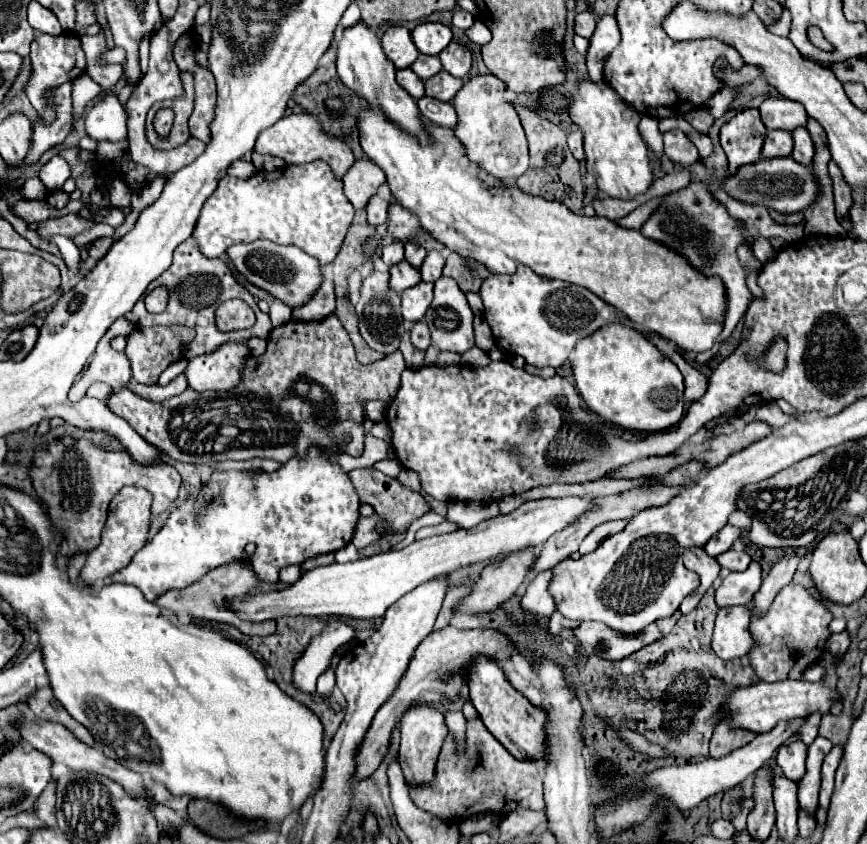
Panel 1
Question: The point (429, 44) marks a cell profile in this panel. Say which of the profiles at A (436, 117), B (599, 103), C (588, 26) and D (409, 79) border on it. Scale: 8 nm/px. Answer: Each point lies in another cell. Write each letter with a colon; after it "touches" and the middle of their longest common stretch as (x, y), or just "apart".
A: apart
B: apart
C: apart
D: apart

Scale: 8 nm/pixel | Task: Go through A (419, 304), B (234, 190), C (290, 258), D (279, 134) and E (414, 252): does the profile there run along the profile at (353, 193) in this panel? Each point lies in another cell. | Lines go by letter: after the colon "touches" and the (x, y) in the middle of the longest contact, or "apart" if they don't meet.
A: apart
B: touches (346, 196)
C: apart
D: touches (349, 169)
E: apart

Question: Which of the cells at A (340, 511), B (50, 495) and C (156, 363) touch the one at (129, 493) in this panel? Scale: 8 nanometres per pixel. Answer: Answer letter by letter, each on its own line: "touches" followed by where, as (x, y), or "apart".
A: touches (131, 559)
B: touches (110, 502)
C: apart

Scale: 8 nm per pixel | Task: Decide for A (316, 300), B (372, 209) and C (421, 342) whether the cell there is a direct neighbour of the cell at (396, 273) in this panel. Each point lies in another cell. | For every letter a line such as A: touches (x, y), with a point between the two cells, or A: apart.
A: apart
B: apart
C: apart

